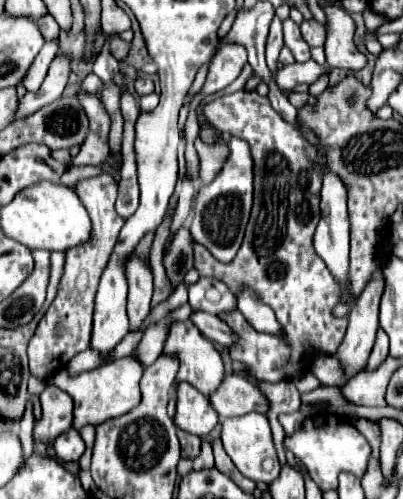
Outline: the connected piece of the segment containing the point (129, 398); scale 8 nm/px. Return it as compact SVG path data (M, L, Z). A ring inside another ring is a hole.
M128 356L116 362L108 362L96 370L90 372L82 372L80 376L68 376L66 368L60 368L58 372L50 374L46 378L46 382L62 388L64 392L68 392L74 398L76 404L76 412L74 412L74 428L80 430L86 424L102 424L104 420L116 418L128 410L132 410L134 406L140 404L142 400L142 392L140 392L140 378L142 378L142 364L138 360L138 356Z

